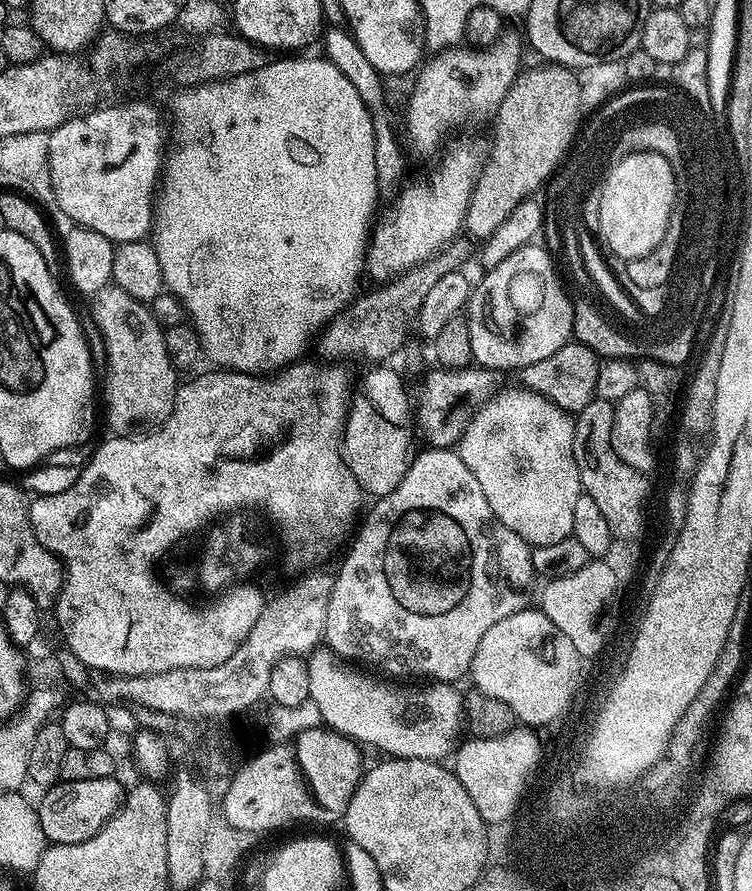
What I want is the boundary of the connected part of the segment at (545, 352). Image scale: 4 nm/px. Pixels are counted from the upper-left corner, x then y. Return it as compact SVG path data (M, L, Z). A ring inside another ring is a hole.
M539 243L524 244L506 262L498 262L498 266L487 273L484 284L476 284L468 297L466 319L470 330L470 350L472 359L479 367L489 370L496 368L516 368L522 370L534 362L542 362L554 354L554 350L562 350L573 339L572 309L573 301L568 301L560 280L556 277L556 268L552 265L553 253Z

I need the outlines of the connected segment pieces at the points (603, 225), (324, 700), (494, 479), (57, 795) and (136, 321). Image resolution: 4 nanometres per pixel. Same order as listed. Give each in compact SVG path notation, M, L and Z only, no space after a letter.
M656 152L630 154L629 157L624 157L612 164L602 182L604 185L600 188L600 232L604 235L609 250L614 255L621 256L621 261L624 262L637 260L650 254L650 250L654 250L654 246L658 246L658 242L662 242L666 234L670 210L675 202L675 178L669 162L662 154Z
M327 646L317 647L307 661L310 670L308 699L316 709L317 717L327 727L361 745L377 748L388 758L440 762L445 759L443 756L453 755L461 739L464 701L461 693L452 689L455 687L451 683L424 682L421 688L403 688L400 682L387 684L379 680L384 679L379 675L342 662L341 657Z
M525 386L497 391L474 413L460 436L458 451L478 478L490 510L529 546L562 542L572 535L574 502L582 495L574 462L575 419Z
M115 776L110 778L90 778L90 782L57 782L53 788L47 789L38 803L40 821L44 836L52 844L77 844L86 842L86 838L94 838L102 826L113 816L124 803L126 789L116 781Z
M111 282L102 290L91 293L90 300L91 316L105 342L108 377L104 380L104 404L108 407L111 431L132 434L163 424L176 404L178 387L178 370L166 354L164 329L152 317L149 305L130 298L126 290Z

